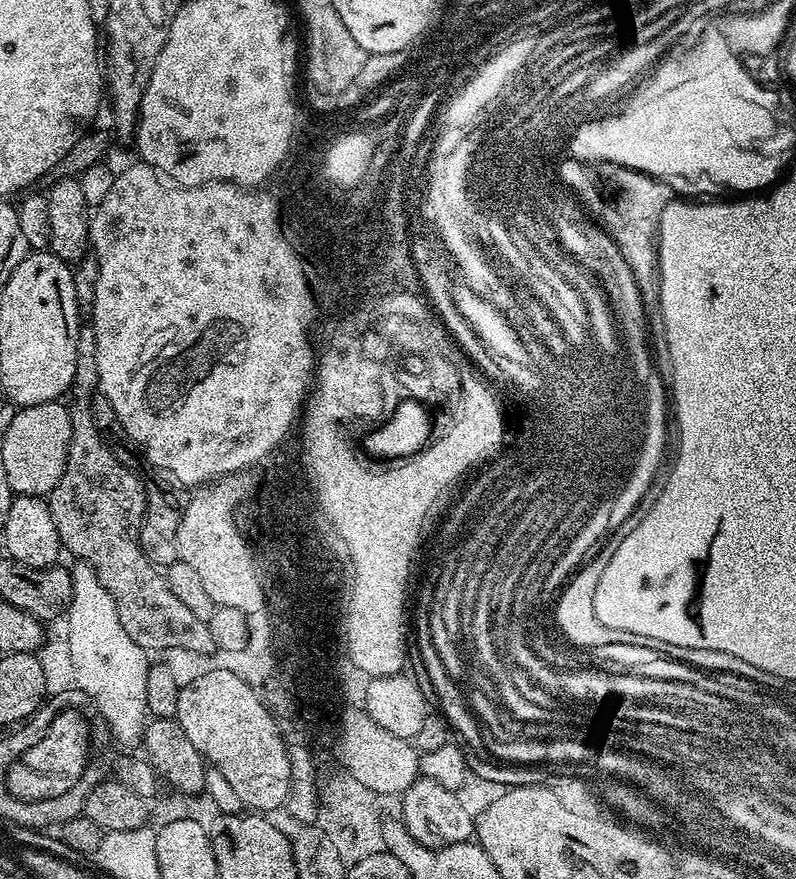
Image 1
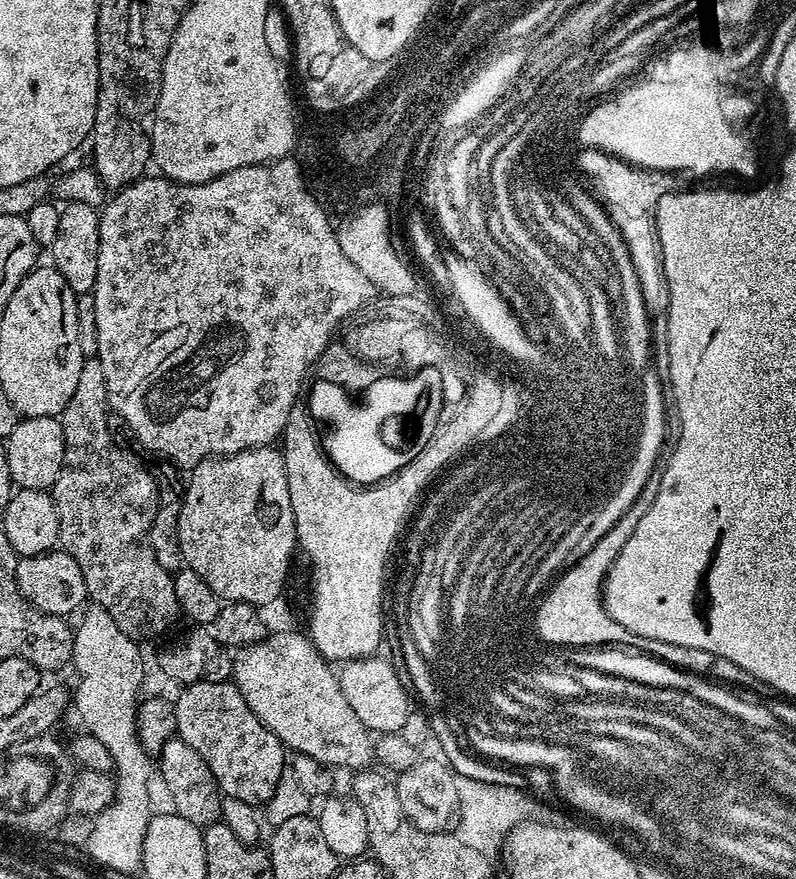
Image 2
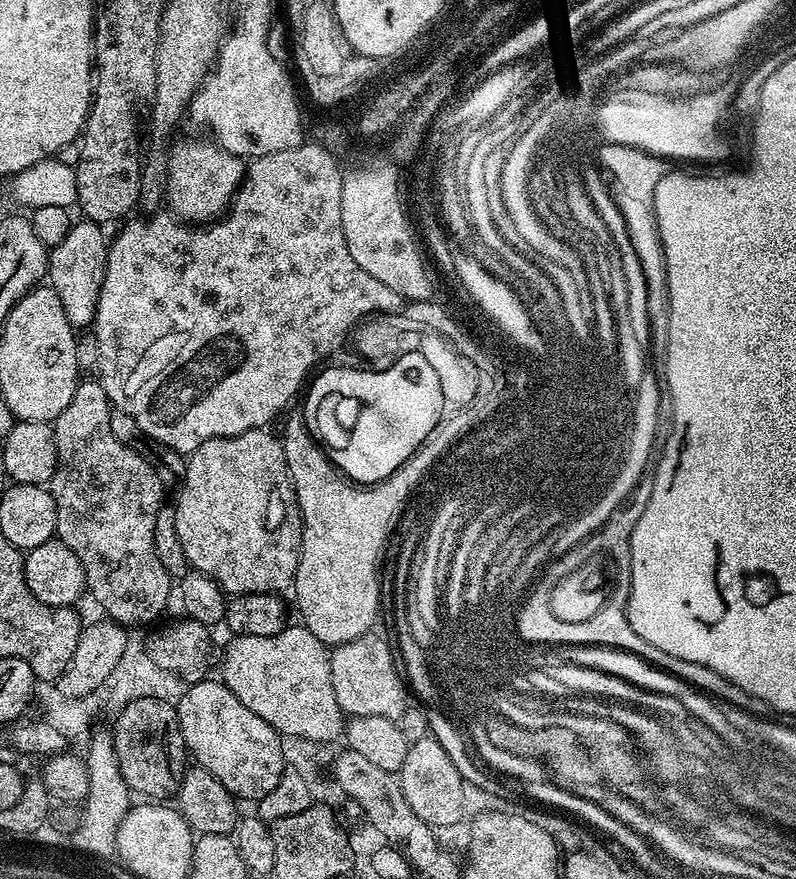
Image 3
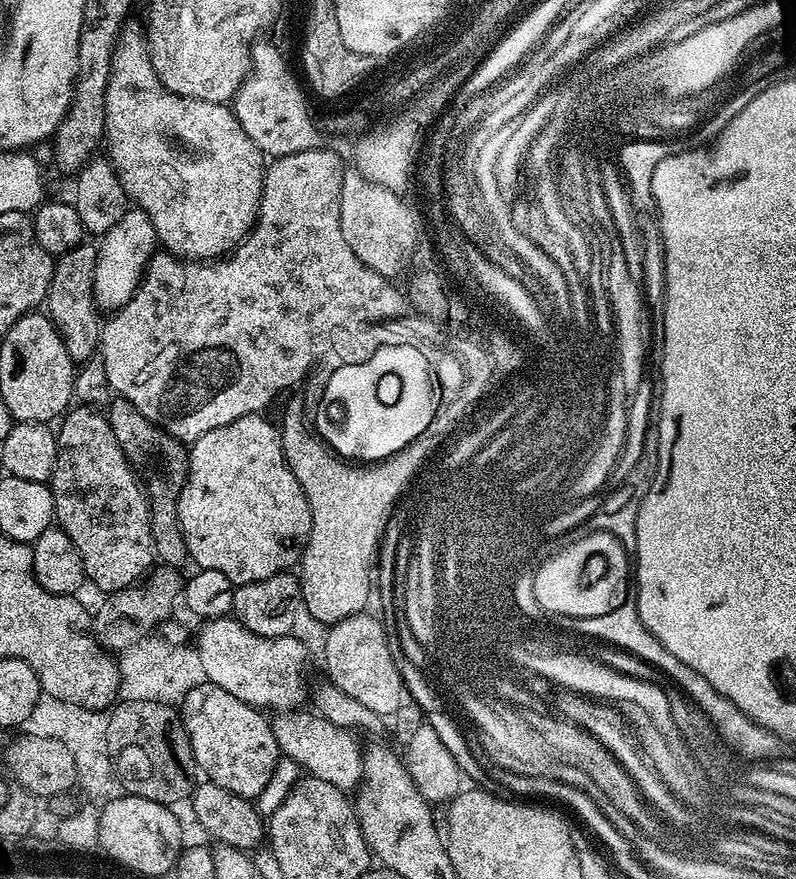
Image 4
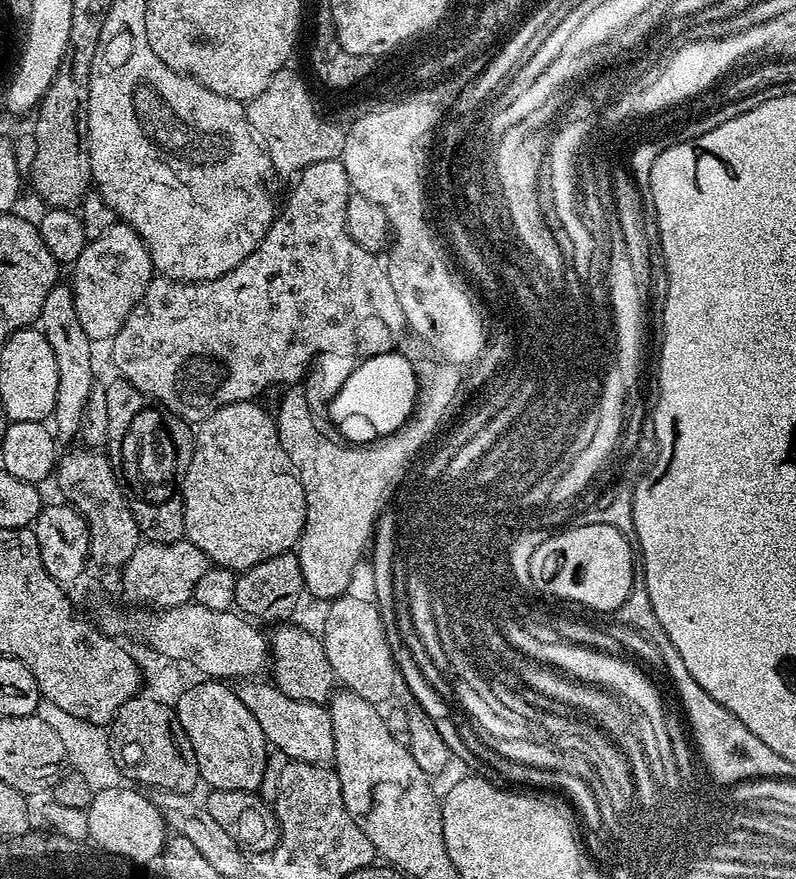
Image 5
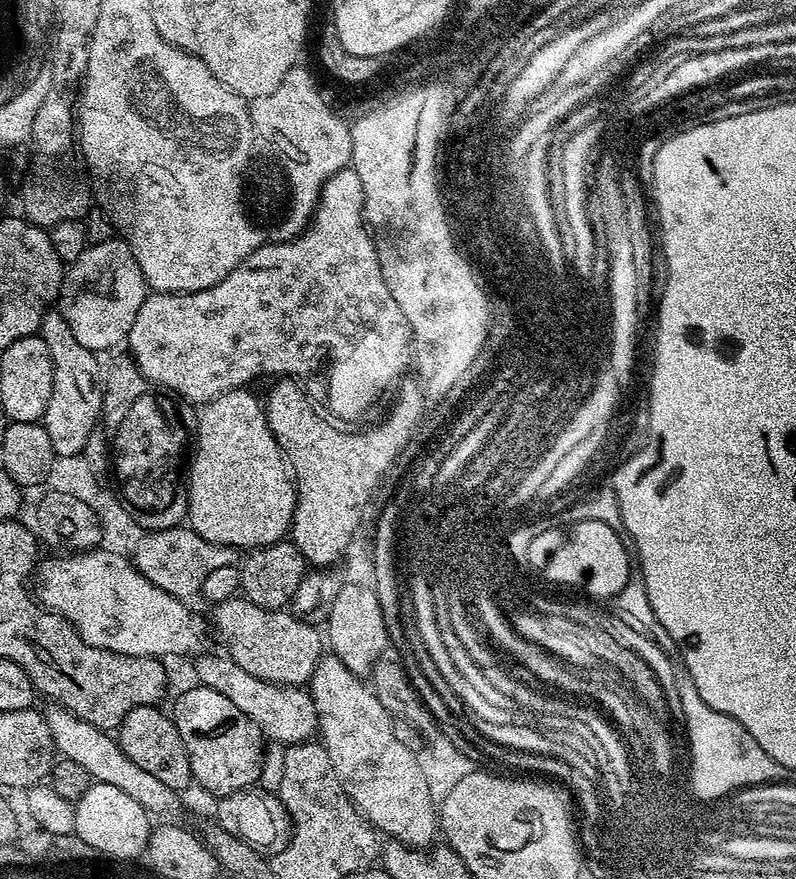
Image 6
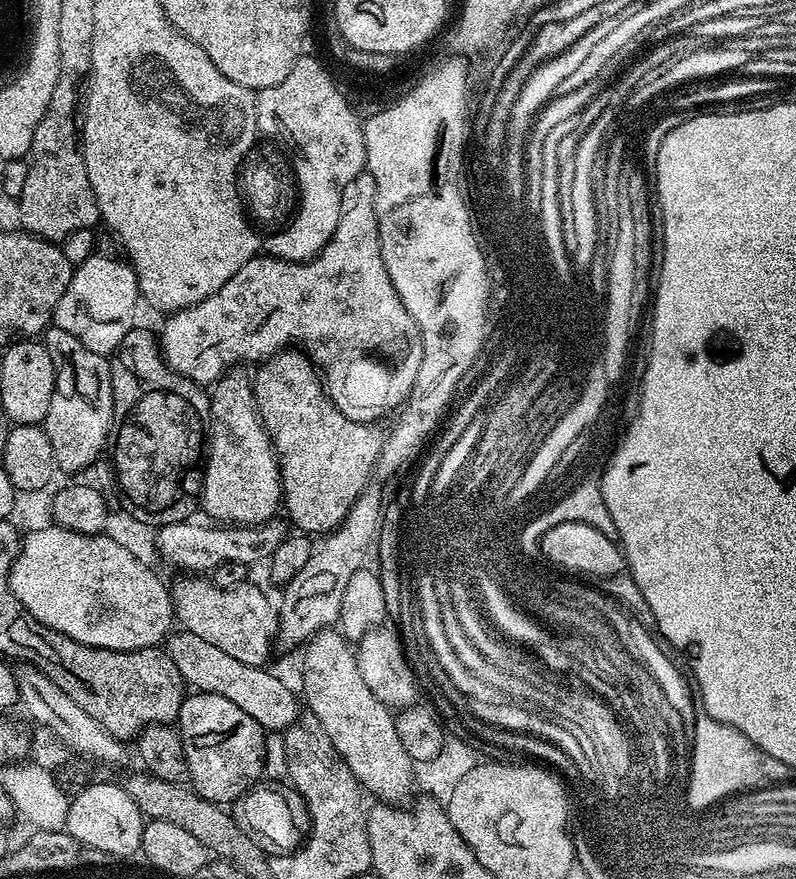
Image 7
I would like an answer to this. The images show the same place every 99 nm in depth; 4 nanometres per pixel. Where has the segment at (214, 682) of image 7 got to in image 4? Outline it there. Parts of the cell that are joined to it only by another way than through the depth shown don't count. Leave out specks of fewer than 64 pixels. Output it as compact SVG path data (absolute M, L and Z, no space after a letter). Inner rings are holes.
M304 711L281 712L271 717L274 738L281 753L299 764L307 775L322 778L322 782L330 782L330 786L338 786L345 794L359 789L365 774L362 750L361 747L356 746L357 737L347 728L334 726L334 722L330 722L315 711Z

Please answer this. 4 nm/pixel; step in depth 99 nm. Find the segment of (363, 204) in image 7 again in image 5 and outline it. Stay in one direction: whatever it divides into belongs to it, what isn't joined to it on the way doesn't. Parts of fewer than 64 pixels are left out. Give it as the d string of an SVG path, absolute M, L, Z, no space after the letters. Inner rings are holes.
M326 161L314 162L310 167L299 173L296 185L292 188L292 193L288 196L288 201L284 204L284 209L279 209L278 215L273 219L268 232L264 236L264 241L254 249L234 270L230 270L222 278L217 280L204 280L200 284L187 284L184 280L169 280L168 277L159 274L153 275L148 284L148 288L141 300L134 306L123 327L118 330L116 336L110 340L112 346L112 360L116 363L116 368L121 377L130 381L139 392L145 397L156 400L164 399L166 403L181 404L184 408L189 408L192 412L207 414L216 408L221 408L234 402L243 400L256 400L259 392L263 388L268 388L271 384L291 385L306 372L304 365L304 344L308 344L308 352L316 348L312 344L312 304L360 304L360 312L368 312L372 320L380 320L380 324L400 324L400 316L403 312L402 305L398 300L394 286L391 285L388 277L387 267L382 263L375 251L363 248L348 233L347 226L347 204L354 189L352 180L347 174L346 166L342 162Z

